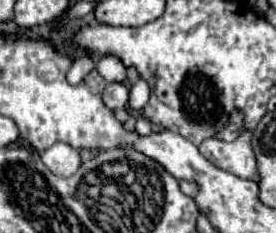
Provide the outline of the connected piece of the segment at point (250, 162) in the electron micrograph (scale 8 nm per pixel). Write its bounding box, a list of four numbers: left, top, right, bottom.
[199,131,260,182]

